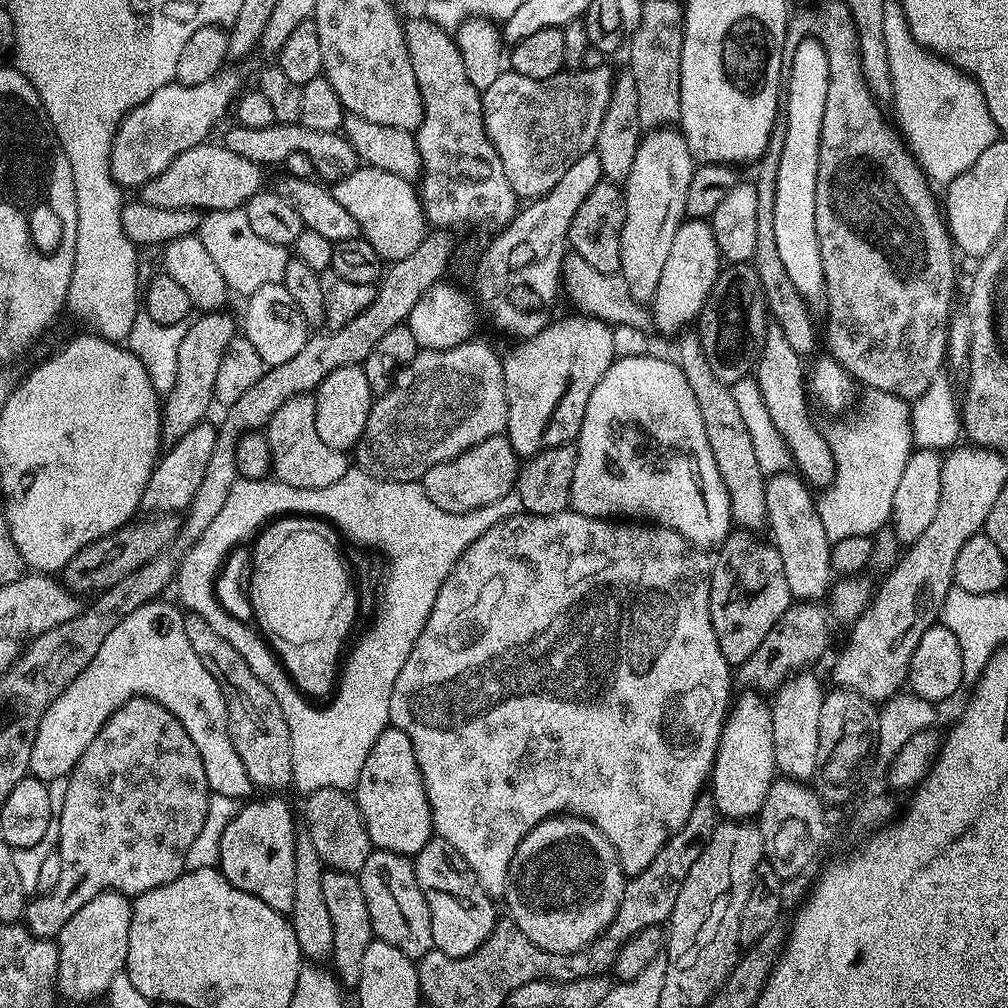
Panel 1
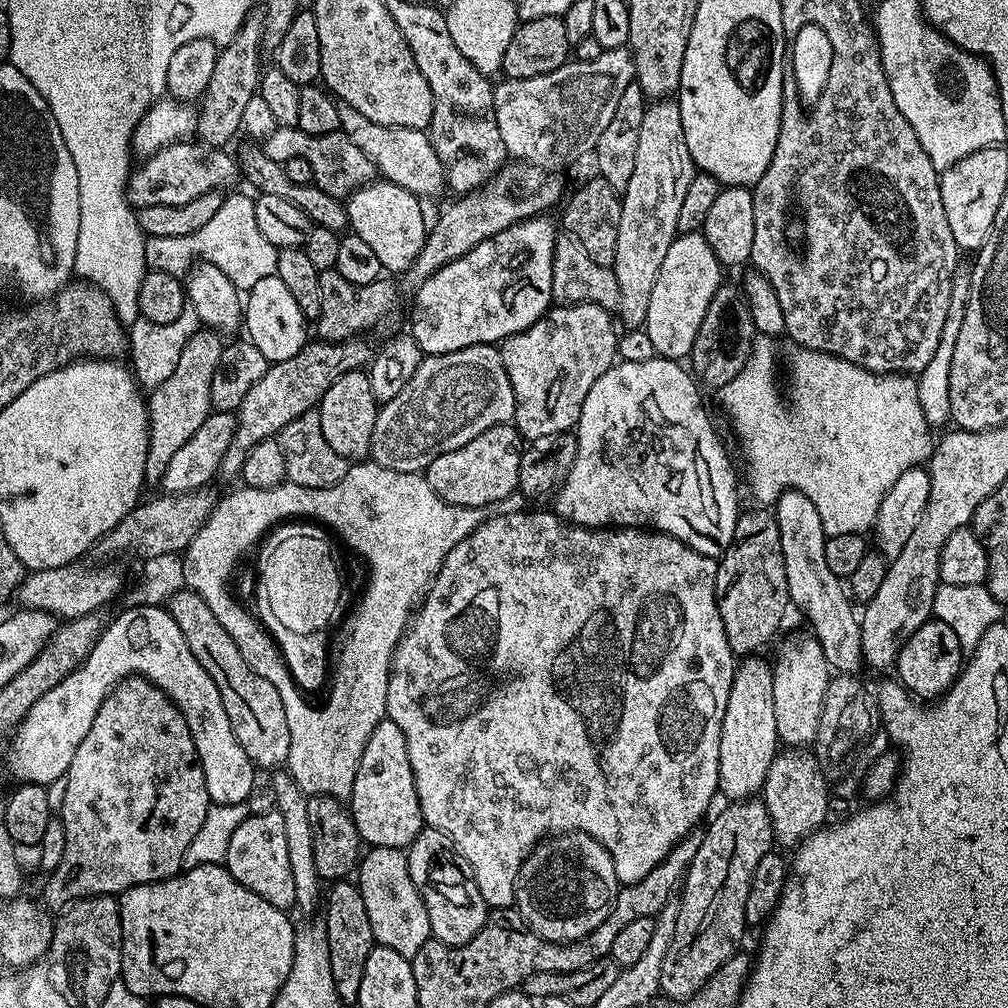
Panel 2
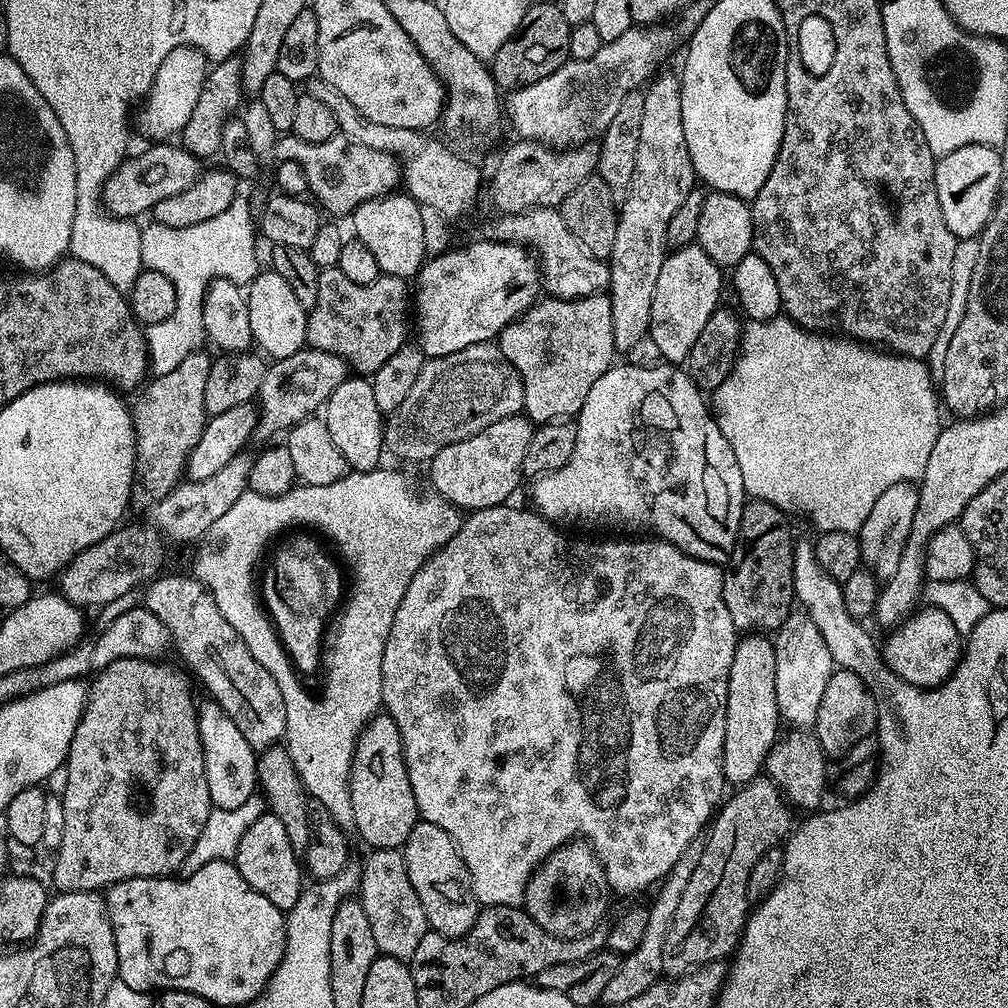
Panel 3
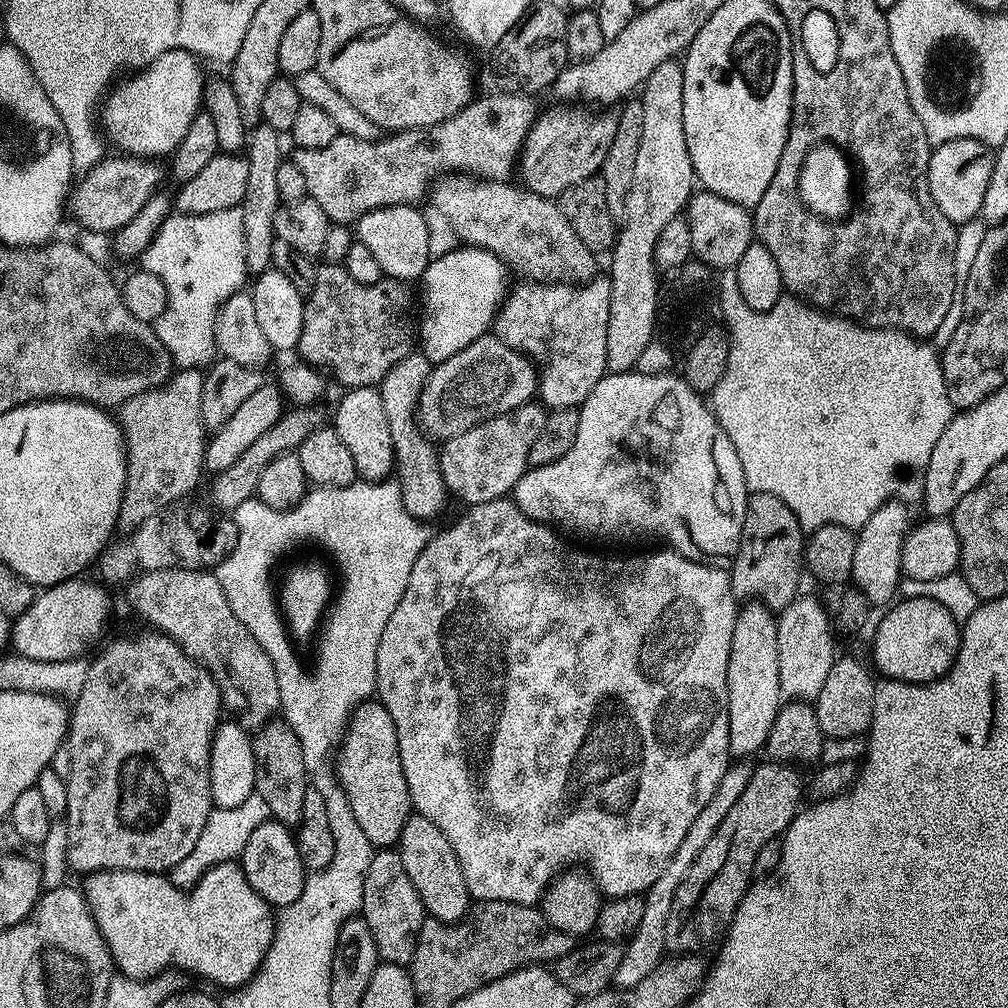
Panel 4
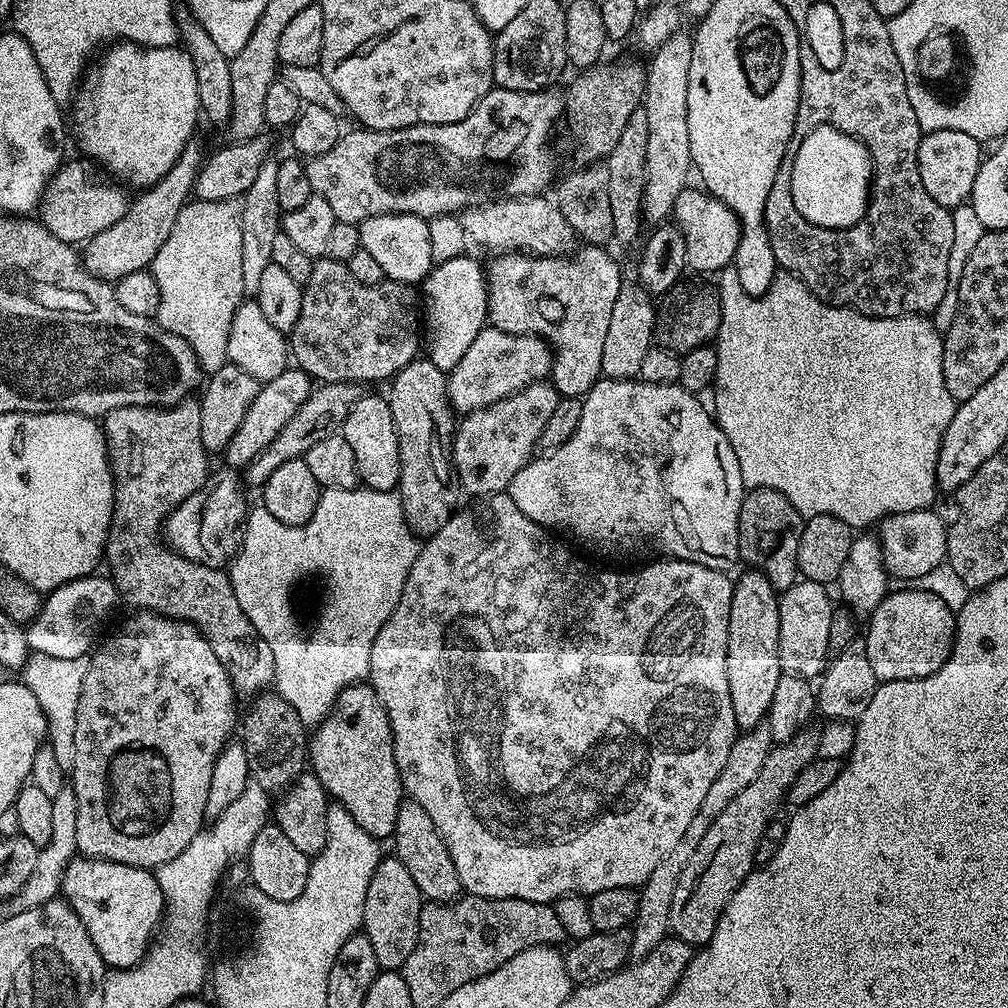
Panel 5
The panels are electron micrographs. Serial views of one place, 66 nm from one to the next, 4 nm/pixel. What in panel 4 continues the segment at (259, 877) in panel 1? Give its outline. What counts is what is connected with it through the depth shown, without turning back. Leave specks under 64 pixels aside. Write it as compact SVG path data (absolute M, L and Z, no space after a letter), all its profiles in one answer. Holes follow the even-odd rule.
M269 818L250 834L246 846L238 858L238 863L244 868L246 882L257 892L261 898L271 904L273 909L279 910L290 906L298 894L302 894L306 869L302 858L298 854L295 835L290 831L289 825L279 824Z

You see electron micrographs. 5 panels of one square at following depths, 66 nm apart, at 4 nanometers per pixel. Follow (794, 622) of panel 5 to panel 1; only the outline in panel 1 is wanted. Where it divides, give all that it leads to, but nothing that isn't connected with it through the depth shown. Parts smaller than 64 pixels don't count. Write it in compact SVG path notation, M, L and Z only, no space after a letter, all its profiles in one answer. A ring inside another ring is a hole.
M801 670L789 676L781 688L776 689L776 704L774 700L771 705L776 771L789 780L808 782L818 772L818 722L826 692L820 689L820 680L814 673Z

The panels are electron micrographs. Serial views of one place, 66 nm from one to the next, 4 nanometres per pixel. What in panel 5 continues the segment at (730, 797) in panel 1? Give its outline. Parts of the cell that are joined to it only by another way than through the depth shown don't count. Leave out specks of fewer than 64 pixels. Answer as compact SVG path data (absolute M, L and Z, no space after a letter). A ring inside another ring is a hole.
M744 570L739 577L735 577L732 585L732 601L730 602L730 630L728 631L728 653L726 654L726 678L730 682L730 702L734 702L734 718L736 719L736 727L740 730L747 730L750 728L759 728L765 723L770 706L774 702L774 690L778 687L778 682L782 675L780 666L780 647L778 646L778 618L780 617L780 596L778 589L768 581L766 577L755 570Z

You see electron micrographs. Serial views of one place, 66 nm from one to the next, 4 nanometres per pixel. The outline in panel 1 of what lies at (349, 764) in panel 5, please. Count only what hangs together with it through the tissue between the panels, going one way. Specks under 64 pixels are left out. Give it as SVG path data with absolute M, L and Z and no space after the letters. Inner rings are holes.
M389 726L382 734L378 734L378 742L374 742L374 746L370 746L370 754L366 754L366 766L362 766L362 774L356 783L354 795L366 830L370 834L373 849L414 858L422 850L422 846L426 846L426 842L433 839L432 811L426 798L418 758L414 754L410 738L402 730Z

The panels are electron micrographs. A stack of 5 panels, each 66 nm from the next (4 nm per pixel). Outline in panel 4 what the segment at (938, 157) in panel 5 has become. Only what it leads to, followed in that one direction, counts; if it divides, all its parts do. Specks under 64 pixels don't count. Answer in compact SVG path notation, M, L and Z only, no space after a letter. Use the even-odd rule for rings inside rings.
M954 138L932 148L928 163L930 194L938 210L942 210L942 214L946 214L952 224L965 224L983 213L986 186L990 186L995 165L993 149L970 138Z

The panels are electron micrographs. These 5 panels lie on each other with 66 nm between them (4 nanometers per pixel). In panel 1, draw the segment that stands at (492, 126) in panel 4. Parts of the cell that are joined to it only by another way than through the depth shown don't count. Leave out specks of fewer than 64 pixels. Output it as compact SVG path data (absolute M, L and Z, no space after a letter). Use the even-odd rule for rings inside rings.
M236 124L222 137L225 148L234 150L242 158L250 158L250 162L261 166L267 164L283 165L290 154L310 154L316 167L316 176L324 182L335 182L346 178L358 167L356 151L340 132L323 132L310 130L299 124L271 124L270 126L242 126Z

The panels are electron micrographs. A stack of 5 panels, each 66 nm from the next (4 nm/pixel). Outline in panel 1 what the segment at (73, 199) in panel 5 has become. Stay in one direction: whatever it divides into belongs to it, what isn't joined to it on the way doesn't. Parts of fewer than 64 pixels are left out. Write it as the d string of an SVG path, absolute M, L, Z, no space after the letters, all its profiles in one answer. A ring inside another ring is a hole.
M205 142L199 144L198 146L190 146L190 150L186 150L182 154L176 156L174 162L170 162L170 166L166 166L166 170L162 170L162 174L158 174L153 180L147 180L143 188L139 189L138 196L139 199L146 201L150 206L162 206L163 208L199 208L201 210L211 210L217 212L218 210L230 210L231 208L241 208L244 203L248 201L255 192L261 191L265 187L264 176L262 173L261 165L250 162L250 158L242 158L238 154L234 154L234 150L225 148L223 143L216 142Z

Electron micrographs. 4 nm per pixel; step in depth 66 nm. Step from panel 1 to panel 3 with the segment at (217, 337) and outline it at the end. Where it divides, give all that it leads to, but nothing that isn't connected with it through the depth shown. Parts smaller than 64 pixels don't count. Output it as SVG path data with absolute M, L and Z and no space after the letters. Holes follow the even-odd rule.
M204 350L186 354L186 358L170 370L170 374L149 379L143 385L136 405L131 405L132 425L136 431L134 496L137 501L160 500L181 483L190 450L194 450L194 442L202 438L206 419L206 378L210 374L212 361L213 357L207 356Z

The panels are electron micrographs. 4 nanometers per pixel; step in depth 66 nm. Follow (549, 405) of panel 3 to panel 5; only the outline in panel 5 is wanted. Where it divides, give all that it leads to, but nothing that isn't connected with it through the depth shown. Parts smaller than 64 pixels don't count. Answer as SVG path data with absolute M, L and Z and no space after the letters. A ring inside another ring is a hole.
M580 246L571 254L564 256L530 256L522 252L506 252L493 255L492 261L486 264L486 279L488 281L488 319L487 323L493 328L518 334L519 336L539 336L541 340L548 342L552 349L554 363L550 373L550 382L556 387L557 392L564 398L583 398L595 386L596 381L602 376L602 349L606 342L606 330L610 326L610 314L614 314L614 302L620 293L622 277L620 277L620 268L616 265L616 260L610 253L604 252L600 246Z

